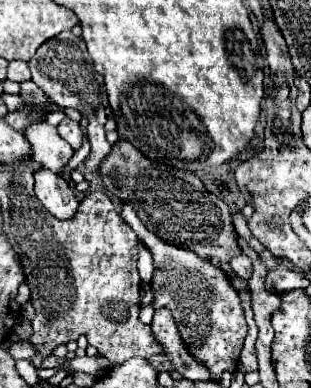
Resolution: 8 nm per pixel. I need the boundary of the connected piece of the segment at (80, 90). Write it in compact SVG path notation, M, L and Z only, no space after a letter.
M62 32L50 40L46 40L36 54L32 56L32 60L28 62L30 72L32 72L32 80L58 104L58 106L70 106L80 110L82 114L88 116L90 126L88 126L88 140L90 140L90 154L84 160L86 170L90 172L98 172L98 166L102 164L102 160L106 158L106 154L110 154L112 146L106 140L106 132L104 132L104 124L106 120L112 116L110 104L108 104L108 96L104 90L104 78L96 74L94 66L92 66L92 58L84 46L82 38L76 38L72 32Z

